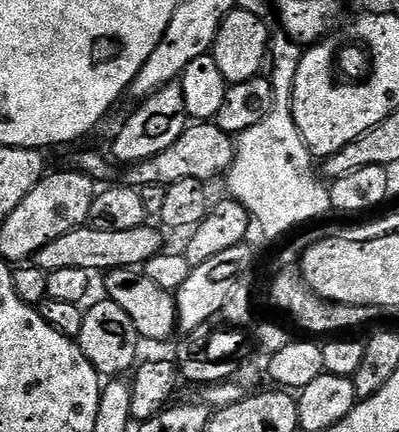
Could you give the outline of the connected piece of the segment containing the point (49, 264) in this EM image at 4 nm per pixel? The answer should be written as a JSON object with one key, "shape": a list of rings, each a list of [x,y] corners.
{"shape":[[[89,226],[77,228],[56,238],[56,242],[48,242],[48,246],[39,250],[36,267],[48,274],[56,270],[84,270],[91,274],[105,274],[117,268],[141,269],[164,250],[161,236],[163,233],[157,227],[150,227],[123,230],[121,234],[107,234],[105,230],[96,230]]]}

